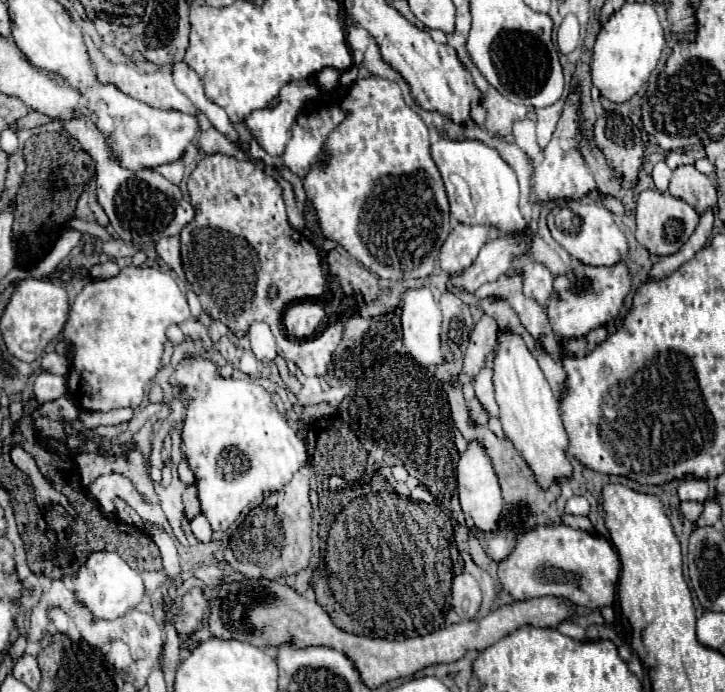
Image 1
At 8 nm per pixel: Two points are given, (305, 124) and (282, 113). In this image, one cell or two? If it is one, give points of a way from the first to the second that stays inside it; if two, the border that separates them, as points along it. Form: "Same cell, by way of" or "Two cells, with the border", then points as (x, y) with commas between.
Two cells, with the border (253, 140), (256, 140), (258, 145), (268, 155), (281, 155), (291, 139), (294, 121), (296, 121), (297, 116), (301, 112), (308, 108)

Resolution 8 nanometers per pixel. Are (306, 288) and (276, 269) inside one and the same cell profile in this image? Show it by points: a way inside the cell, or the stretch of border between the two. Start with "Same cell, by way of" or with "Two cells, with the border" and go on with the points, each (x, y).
Same cell, by way of (295, 269)

